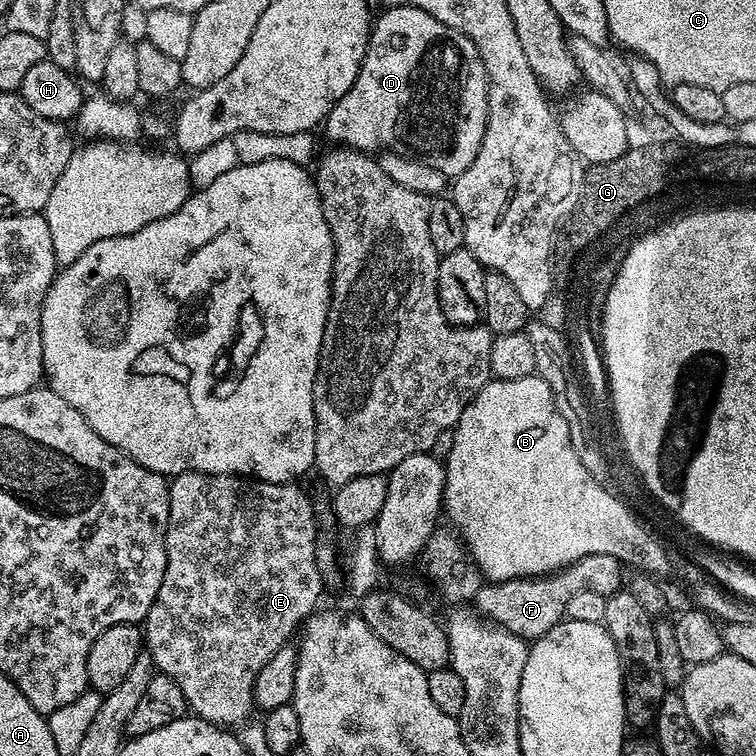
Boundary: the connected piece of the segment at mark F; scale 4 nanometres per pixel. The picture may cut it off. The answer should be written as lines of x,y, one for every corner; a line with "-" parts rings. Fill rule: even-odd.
590,554
558,569
557,572
549,572
547,576
523,576
513,580
485,583
474,597
474,608
479,615
510,630
510,634
518,634
523,640
531,642
565,619
566,602
570,602
573,594
590,590
607,598
621,591
626,580
626,572
624,574
623,571
625,572
625,569
618,557
610,554

